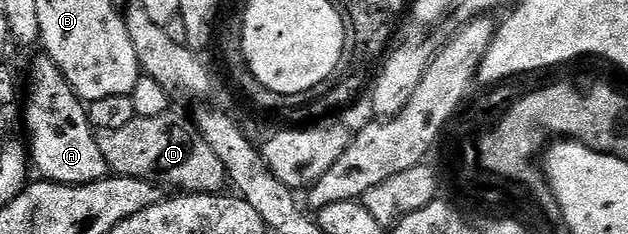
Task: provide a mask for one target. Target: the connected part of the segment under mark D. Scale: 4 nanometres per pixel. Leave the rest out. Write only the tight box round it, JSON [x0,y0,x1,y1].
[96,112,227,194]

